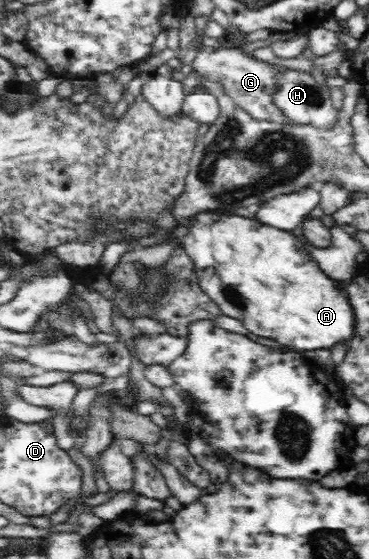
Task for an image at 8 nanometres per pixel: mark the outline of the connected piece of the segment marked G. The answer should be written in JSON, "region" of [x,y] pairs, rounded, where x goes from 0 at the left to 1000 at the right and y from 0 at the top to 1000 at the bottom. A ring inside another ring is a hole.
{"region":[[[550,82],[545,89],[534,89],[534,100],[523,107],[520,120],[547,138],[564,145],[596,147],[612,159],[612,166],[634,175],[680,209],[696,215],[740,216],[740,218],[783,218],[756,193],[748,193],[734,181],[734,165],[745,161],[745,129],[748,116],[702,109],[678,98],[667,98],[642,84],[575,86]]]}

